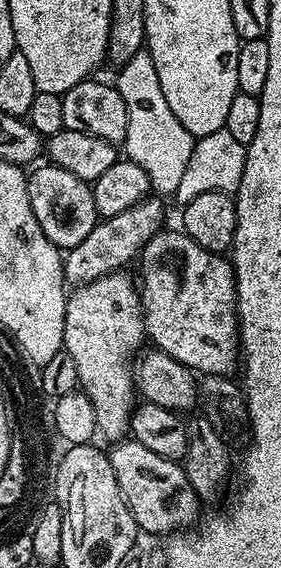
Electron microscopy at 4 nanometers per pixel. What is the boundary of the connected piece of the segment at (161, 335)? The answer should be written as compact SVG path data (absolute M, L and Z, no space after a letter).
M163 229L148 241L140 256L140 294L142 320L146 323L149 342L168 357L176 357L180 365L190 368L199 376L230 375L240 363L238 342L238 302L233 262L225 254L196 245L181 229Z

